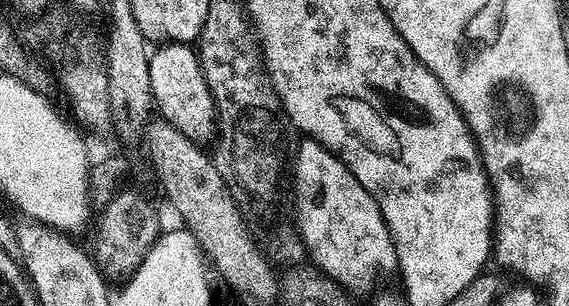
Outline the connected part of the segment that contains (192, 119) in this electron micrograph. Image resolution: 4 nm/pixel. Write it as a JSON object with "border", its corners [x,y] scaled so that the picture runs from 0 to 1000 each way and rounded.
{"border":[[[286,141],[264,176],[262,271],[265,327],[278,379],[293,395],[318,441],[344,467],[359,467],[380,444],[381,359],[371,320],[371,291],[350,212],[348,170],[329,141]]]}

